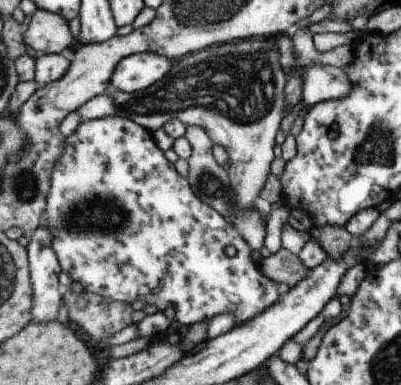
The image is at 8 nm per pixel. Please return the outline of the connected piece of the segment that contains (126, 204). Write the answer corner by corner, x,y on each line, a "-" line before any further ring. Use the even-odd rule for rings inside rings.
113,115
96,120
83,120
77,126
75,133
66,137
62,146
62,155
58,157
52,169
51,184
49,184
46,201
44,213
46,221
43,222
43,226
52,235
52,246
60,268
70,275
72,281
80,283
85,292
97,294
113,302
131,304
133,301
141,301
147,305
155,305
159,312
162,312
165,307
172,307
174,319
188,328
193,323
208,322
219,314
231,314
234,317
234,325
238,326
278,301
280,293
277,284
259,272
257,262
251,258
250,247
245,243
240,233
220,213
217,213
215,209
192,192
188,181
175,171
174,164
167,161
163,152
157,149
151,132
127,118
-
227,245
232,245
236,249
233,257
228,257
225,254
223,249

